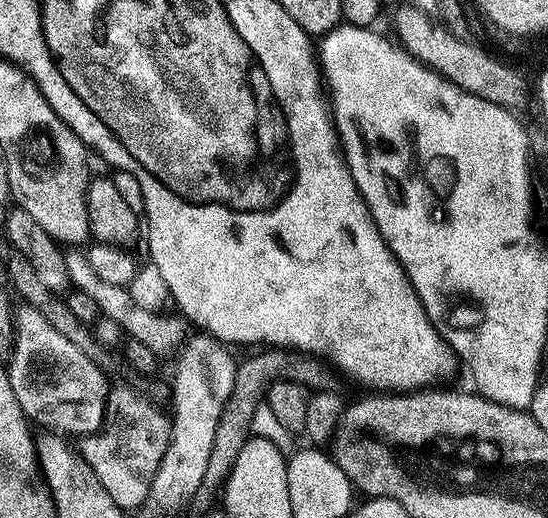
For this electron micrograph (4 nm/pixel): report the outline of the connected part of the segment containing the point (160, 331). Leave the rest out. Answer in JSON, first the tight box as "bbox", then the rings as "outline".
{"bbox":[64,250,186,357],"outline":[[[69,250],[65,254],[64,261],[69,284],[75,290],[81,291],[86,297],[92,298],[94,305],[98,305],[100,315],[114,321],[128,339],[142,341],[142,345],[146,345],[146,349],[150,349],[158,357],[164,357],[167,351],[175,352],[184,343],[186,339],[186,332],[184,333],[186,323],[179,314],[173,313],[173,315],[166,316],[165,313],[160,311],[136,307],[127,287],[110,285],[110,281],[102,281],[102,277],[98,277],[98,273],[90,267],[90,261],[83,250]]]}

